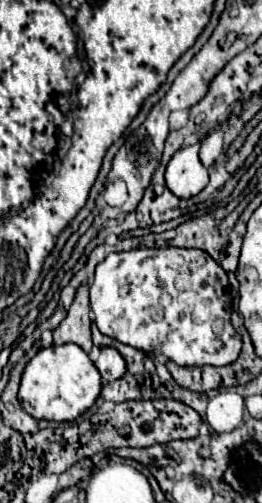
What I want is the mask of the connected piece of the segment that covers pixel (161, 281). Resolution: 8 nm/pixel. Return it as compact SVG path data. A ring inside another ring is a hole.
M165 247L165 249L133 249L133 251L123 251L123 253L111 253L107 255L95 269L95 281L91 285L91 311L95 313L95 325L97 329L115 339L121 341L125 345L131 345L143 353L155 353L155 355L165 355L167 359L171 359L173 363L181 365L181 367L203 367L203 365L231 365L233 361L237 361L239 353L241 353L241 335L233 329L231 325L231 295L229 295L229 279L227 273L223 271L223 267L219 263L215 263L215 259L201 251L201 249L181 249L181 247Z

